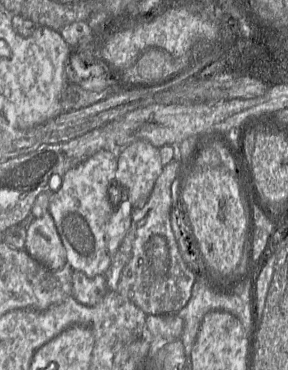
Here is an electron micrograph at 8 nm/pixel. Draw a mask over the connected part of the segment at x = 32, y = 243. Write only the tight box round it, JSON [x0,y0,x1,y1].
[24,212,67,270]

